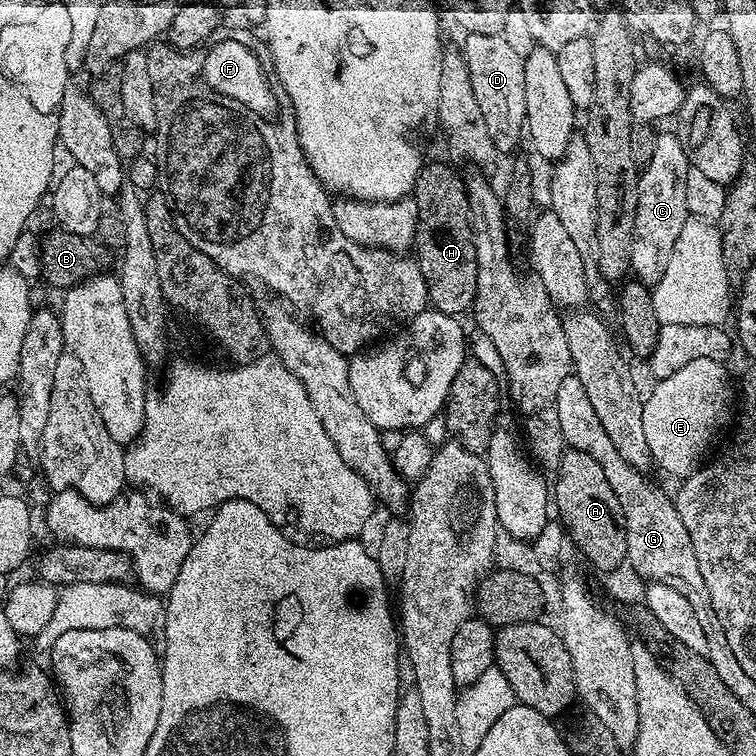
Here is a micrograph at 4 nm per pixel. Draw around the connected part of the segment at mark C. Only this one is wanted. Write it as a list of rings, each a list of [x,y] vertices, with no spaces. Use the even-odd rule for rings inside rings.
[[[661,131],[654,142],[654,155],[648,164],[643,165],[640,181],[638,182],[638,210],[634,214],[634,242],[630,250],[632,266],[631,275],[637,281],[647,286],[655,286],[666,274],[666,265],[670,263],[670,254],[674,252],[675,242],[686,222],[690,219],[690,213],[686,206],[686,178],[689,170],[688,155],[682,150],[682,142],[671,131]]]

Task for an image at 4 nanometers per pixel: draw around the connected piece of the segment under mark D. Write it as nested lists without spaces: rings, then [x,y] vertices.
[[[467,33],[463,37],[462,53],[465,64],[469,67],[470,83],[474,88],[474,96],[478,98],[486,127],[490,130],[494,146],[501,154],[512,152],[526,136],[526,70],[524,57],[518,55],[503,34]]]

